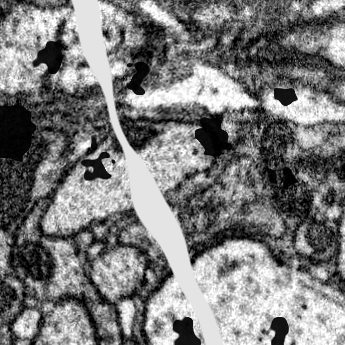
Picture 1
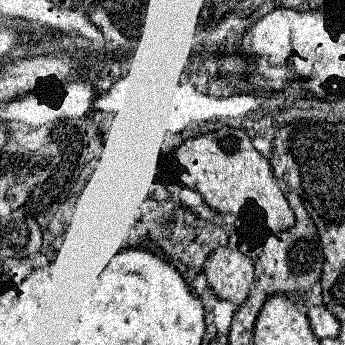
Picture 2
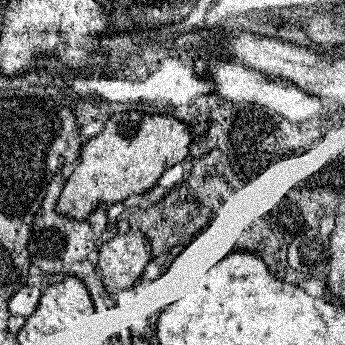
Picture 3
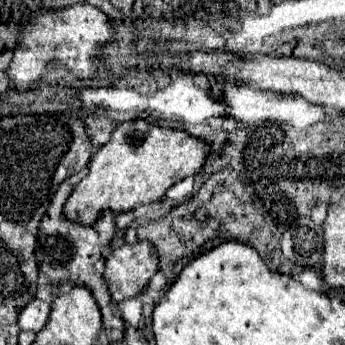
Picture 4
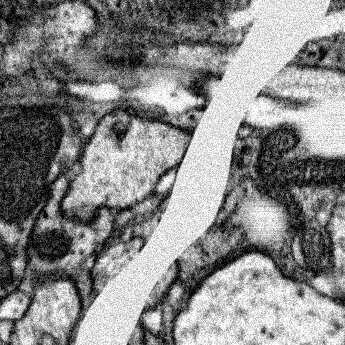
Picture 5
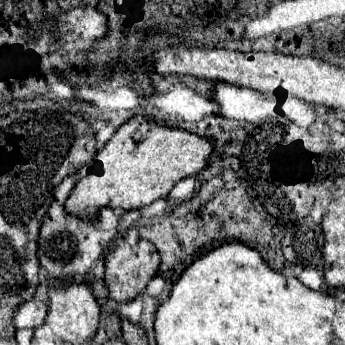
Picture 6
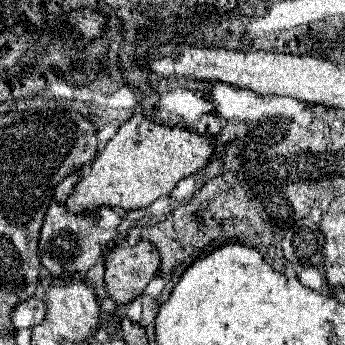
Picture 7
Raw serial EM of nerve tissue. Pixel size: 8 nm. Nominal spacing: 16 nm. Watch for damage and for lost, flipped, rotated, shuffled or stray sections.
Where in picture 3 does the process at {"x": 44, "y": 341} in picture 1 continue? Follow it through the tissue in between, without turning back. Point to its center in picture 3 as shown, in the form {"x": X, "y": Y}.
{"x": 65, "y": 313}

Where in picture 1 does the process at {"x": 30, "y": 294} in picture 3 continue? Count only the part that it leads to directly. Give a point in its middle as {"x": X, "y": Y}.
{"x": 26, "y": 326}

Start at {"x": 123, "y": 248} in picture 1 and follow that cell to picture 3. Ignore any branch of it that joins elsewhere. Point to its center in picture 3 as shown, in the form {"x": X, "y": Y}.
{"x": 123, "y": 260}

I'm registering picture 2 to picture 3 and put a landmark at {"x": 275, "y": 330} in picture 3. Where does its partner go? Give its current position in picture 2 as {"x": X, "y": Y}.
{"x": 91, "y": 326}

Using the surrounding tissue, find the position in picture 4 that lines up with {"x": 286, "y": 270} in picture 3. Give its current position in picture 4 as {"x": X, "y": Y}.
{"x": 279, "y": 261}

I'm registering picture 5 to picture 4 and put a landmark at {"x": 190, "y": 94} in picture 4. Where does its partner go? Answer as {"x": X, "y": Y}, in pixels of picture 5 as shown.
{"x": 173, "y": 86}

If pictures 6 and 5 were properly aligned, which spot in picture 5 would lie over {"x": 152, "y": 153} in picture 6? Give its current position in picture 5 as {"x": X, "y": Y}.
{"x": 135, "y": 145}

